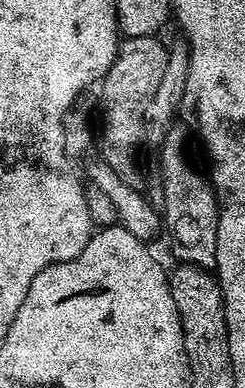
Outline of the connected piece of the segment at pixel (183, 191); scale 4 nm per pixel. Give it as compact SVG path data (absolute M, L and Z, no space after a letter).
M181 123L173 124L159 148L159 154L161 154L159 184L164 195L163 221L166 226L169 224L169 229L173 232L174 239L177 240L173 253L178 257L178 262L197 265L209 271L217 264L216 236L219 201L212 192L209 194L201 189L193 189L200 183L201 177L189 166L189 161L185 158L184 151L181 150L185 145L185 140L189 137L188 131L181 125Z

